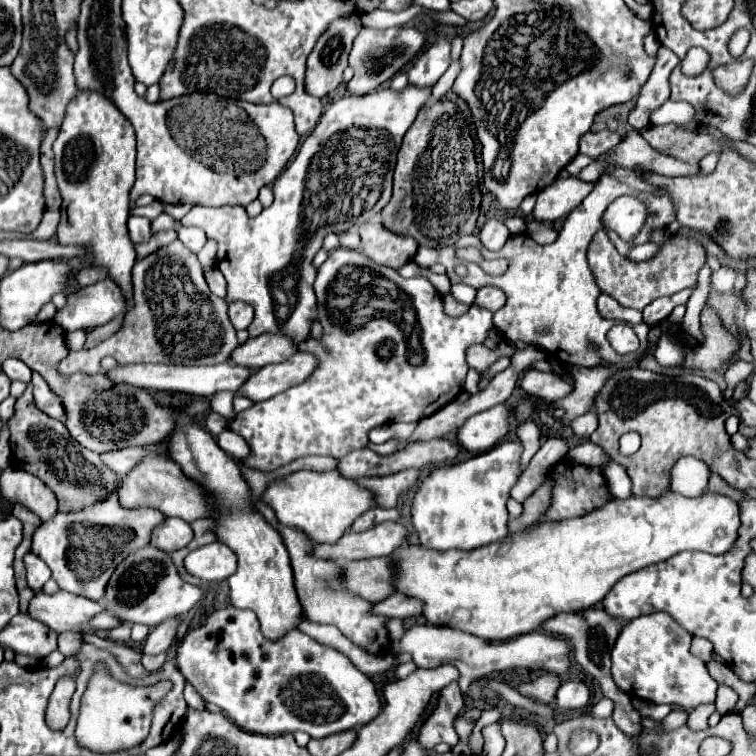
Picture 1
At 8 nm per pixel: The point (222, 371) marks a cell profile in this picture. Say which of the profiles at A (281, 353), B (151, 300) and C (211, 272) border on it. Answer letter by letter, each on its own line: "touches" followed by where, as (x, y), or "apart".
A: touches (242, 365)
B: touches (173, 364)
C: apart

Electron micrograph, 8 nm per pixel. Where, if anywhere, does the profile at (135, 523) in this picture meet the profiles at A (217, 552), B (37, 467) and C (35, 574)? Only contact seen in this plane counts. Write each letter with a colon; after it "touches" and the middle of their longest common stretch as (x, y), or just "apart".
A: apart
B: touches (87, 507)
C: touches (43, 561)

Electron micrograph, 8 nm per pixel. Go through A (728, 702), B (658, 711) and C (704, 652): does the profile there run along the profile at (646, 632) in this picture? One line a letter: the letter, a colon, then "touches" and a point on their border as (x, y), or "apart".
A: touches (716, 694)
B: touches (652, 701)
C: touches (693, 654)

